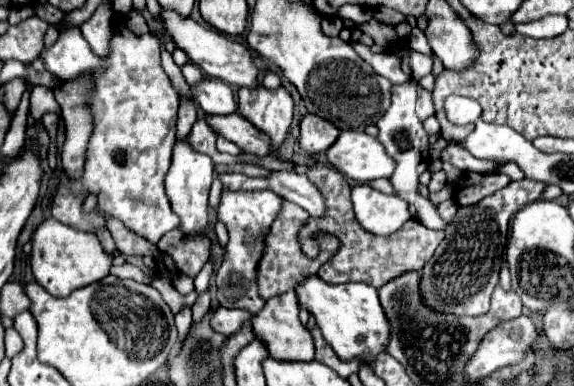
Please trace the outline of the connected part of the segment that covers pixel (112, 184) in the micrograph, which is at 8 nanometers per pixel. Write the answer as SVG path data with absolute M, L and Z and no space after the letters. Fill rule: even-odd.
M115 19L109 45L109 57L97 57L79 27L71 27L63 29L57 43L41 53L47 71L61 83L89 77L93 85L87 93L93 133L85 151L83 175L79 179L69 179L65 171L61 171L51 213L57 221L89 233L105 227L109 215L121 221L129 231L157 243L167 231L179 225L163 183L175 147L179 95L161 67L159 40L155 35L135 35L125 19ZM89 195L97 197L97 205L85 213L83 203Z

